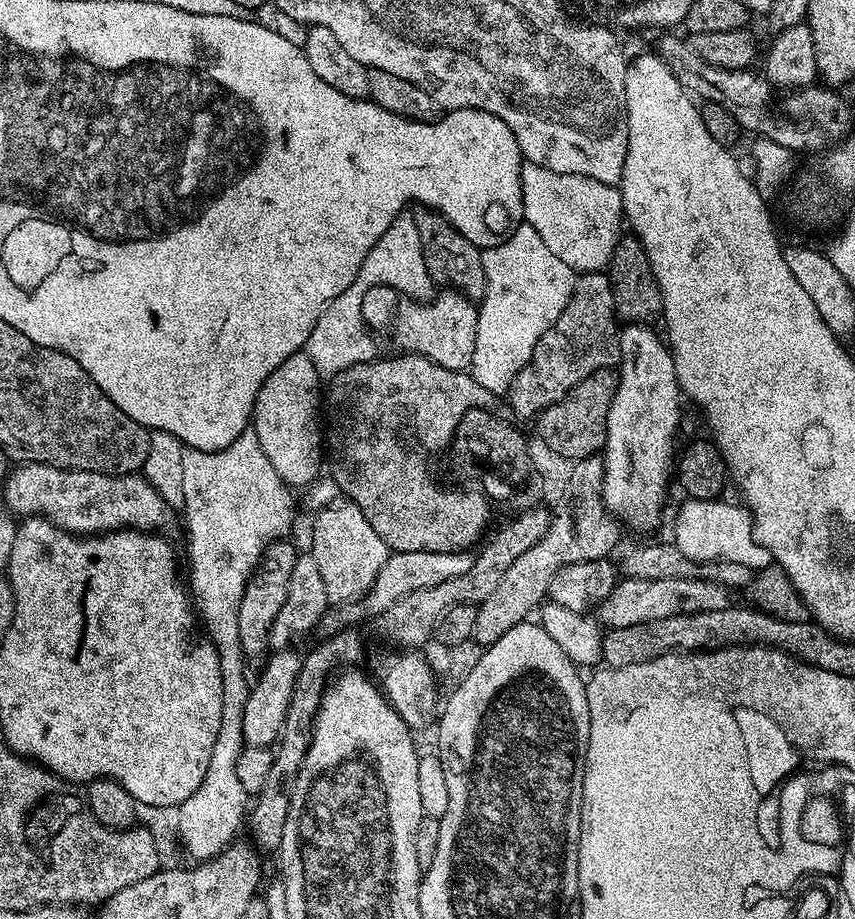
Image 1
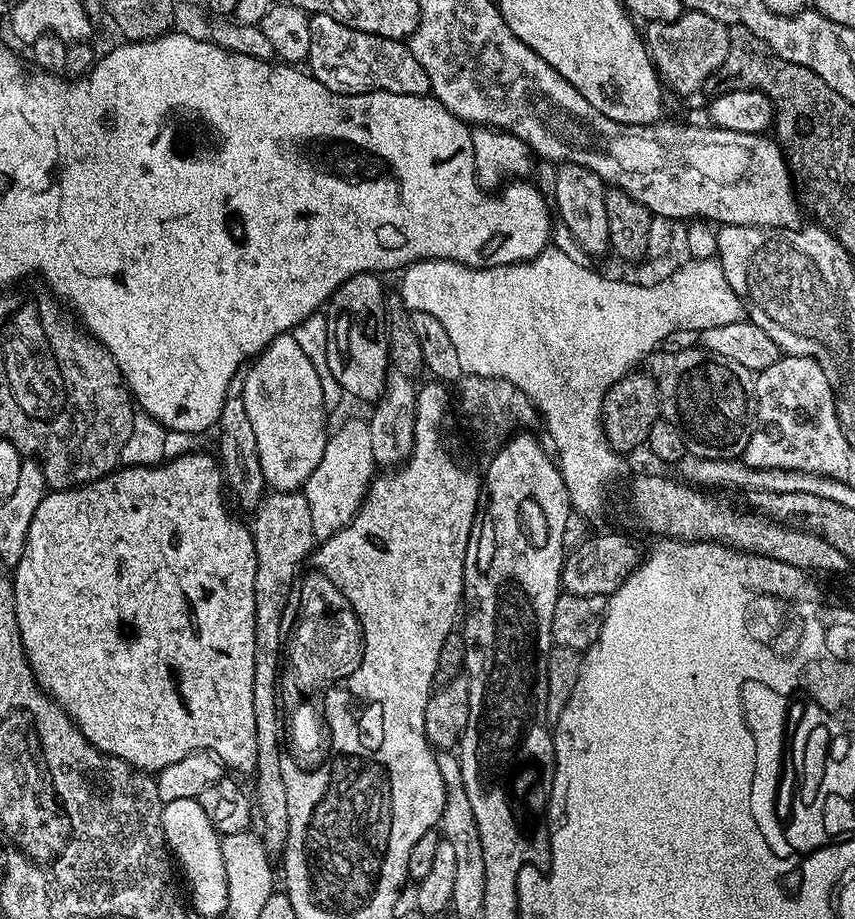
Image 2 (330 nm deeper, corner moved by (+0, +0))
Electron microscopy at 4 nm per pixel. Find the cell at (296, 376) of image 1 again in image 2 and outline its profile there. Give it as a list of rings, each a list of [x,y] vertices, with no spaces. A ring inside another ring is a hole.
[[[285,334],[261,350],[247,365],[243,377],[246,415],[254,426],[265,485],[273,492],[301,491],[317,469],[330,435],[318,370],[292,335]]]

